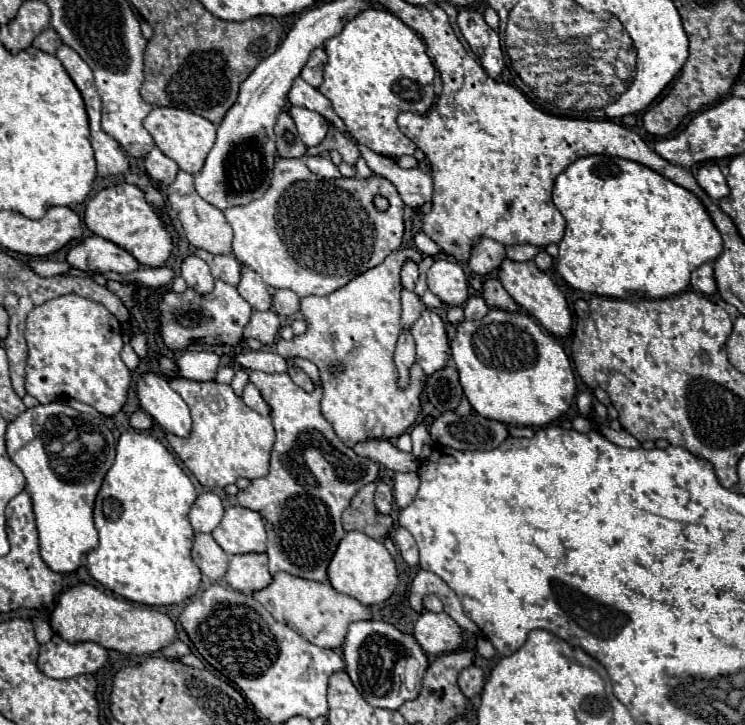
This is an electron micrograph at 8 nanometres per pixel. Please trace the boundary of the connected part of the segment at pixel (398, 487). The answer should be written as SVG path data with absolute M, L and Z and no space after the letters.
M394 473L394 499L398 507L406 507L416 497L420 477L416 473Z

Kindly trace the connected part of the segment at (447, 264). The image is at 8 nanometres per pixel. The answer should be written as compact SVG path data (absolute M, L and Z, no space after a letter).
M436 259L428 269L428 289L446 305L464 305L468 299L468 281L456 261Z

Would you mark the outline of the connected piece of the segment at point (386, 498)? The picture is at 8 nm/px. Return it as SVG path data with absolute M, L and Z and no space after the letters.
M378 483L376 495L374 495L374 503L380 509L380 513L390 513L392 511L392 489L386 483Z

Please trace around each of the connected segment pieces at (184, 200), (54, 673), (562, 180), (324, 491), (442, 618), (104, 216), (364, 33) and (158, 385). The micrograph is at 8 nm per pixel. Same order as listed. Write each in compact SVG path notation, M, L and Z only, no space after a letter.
M178 171L176 181L168 187L168 203L170 207L178 213L178 219L182 221L184 233L188 237L188 241L196 247L196 249L204 249L208 253L214 255L230 255L232 253L232 227L226 223L226 217L220 209L216 209L214 205L210 205L208 201L204 201L196 189L194 189L194 177L186 171Z
M58 635L40 647L38 669L52 679L68 679L82 673L96 673L108 661L108 651L96 643L70 645Z
M608 155L580 157L558 175L552 199L566 219L555 268L574 289L586 293L616 299L626 299L636 293L650 299L672 297L688 289L690 273L696 267L714 261L722 253L722 237L700 199L636 161Z
M250 371L250 383L254 383L264 401L270 407L270 419L276 429L276 443L272 447L272 461L270 461L270 473L262 479L252 479L252 483L238 491L238 505L248 507L252 511L258 511L266 523L266 533L270 539L270 549L266 551L270 557L270 573L286 571L290 575L312 579L312 581L326 581L326 567L344 537L342 529L342 511L350 505L350 499L354 493L364 487L366 483L372 483L378 479L378 463L374 463L368 457L360 457L354 453L354 449L346 447L334 433L332 425L322 417L320 413L320 399L322 399L322 387L316 387L314 393L302 391L288 373L262 373L262 371Z
M444 611L442 613L422 613L420 619L414 623L412 637L416 637L418 645L428 655L448 653L452 649L458 649L462 643L460 627Z
M122 181L98 191L86 205L84 223L94 235L108 239L120 245L122 249L128 249L128 253L132 253L132 257L136 257L140 265L160 267L170 257L172 251L170 231L164 225L162 217L158 217L158 213L146 203L144 193L136 185Z
M368 7L360 11L356 17L346 21L342 31L336 37L330 37L324 43L324 51L328 55L328 63L324 67L324 81L318 87L322 95L326 95L332 101L332 107L336 115L346 123L348 131L366 147L372 151L386 155L386 157L402 157L402 155L414 155L416 145L404 137L404 133L396 125L396 117L402 111L414 111L414 113L426 113L434 103L434 63L426 55L426 47L422 39L404 25L394 13L386 9Z
M140 373L136 377L136 397L140 407L154 417L154 421L168 433L188 437L192 429L190 409L184 399L172 391L164 377L156 373Z

